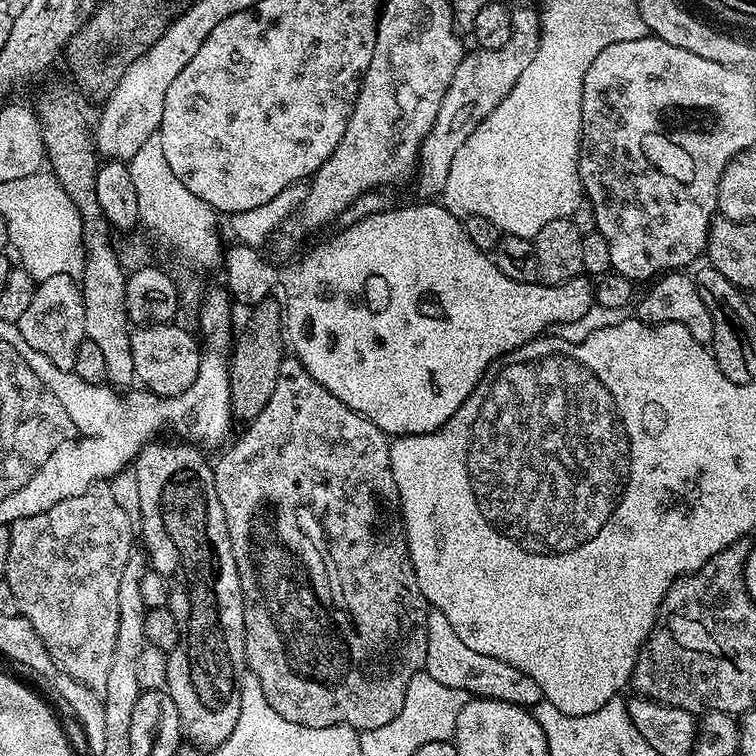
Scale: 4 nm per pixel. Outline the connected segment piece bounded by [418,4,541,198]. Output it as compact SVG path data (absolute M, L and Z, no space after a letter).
M524 4L521 8L518 6L512 8L512 37L506 46L498 50L486 50L477 47L476 52L469 51L454 72L454 78L450 80L450 86L442 98L442 106L438 110L438 118L434 118L434 126L430 134L424 139L424 144L420 147L420 159L418 161L418 173L420 172L420 192L421 197L436 198L443 193L446 186L446 178L450 178L450 166L454 163L454 154L458 154L458 149L462 147L462 142L486 122L486 118L510 94L514 84L520 79L520 75L529 68L530 62L534 59L534 54L538 51L540 38L540 14L539 7L531 8L530 5Z

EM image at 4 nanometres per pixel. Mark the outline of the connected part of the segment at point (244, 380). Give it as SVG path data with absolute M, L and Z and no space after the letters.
M269 298L258 302L247 313L248 321L240 332L240 337L235 337L230 348L228 362L228 377L230 378L230 394L232 395L232 415L237 421L251 422L266 410L266 402L270 402L270 394L274 394L274 385L278 383L278 366L284 361L286 355L286 333L282 319L282 304L279 299Z

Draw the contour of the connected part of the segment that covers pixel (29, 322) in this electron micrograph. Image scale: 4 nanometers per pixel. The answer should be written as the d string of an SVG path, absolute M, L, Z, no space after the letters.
M54 274L54 278L39 281L34 290L34 299L18 321L20 333L22 338L26 338L27 344L34 346L38 354L50 358L54 366L67 372L72 371L74 358L78 358L78 346L82 346L86 338L85 326L84 295L80 292L77 277L66 274Z

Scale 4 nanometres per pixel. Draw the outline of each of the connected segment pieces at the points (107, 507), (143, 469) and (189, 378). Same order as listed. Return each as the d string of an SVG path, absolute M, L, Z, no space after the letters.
M108 482L92 484L82 494L58 502L58 506L50 506L50 510L46 510L42 514L34 514L30 518L13 520L10 525L8 565L2 573L3 579L7 580L14 592L19 615L25 616L30 622L30 626L34 626L34 630L38 630L38 636L42 638L46 650L50 650L50 656L54 658L54 662L66 674L70 674L72 678L82 682L90 690L101 694L106 690L106 681L114 658L114 642L118 642L118 586L122 582L122 570L126 570L126 562L134 551L134 544L132 544L132 532L134 536L133 517L132 520L128 517L127 510L120 505L120 500L116 497L116 492L111 488L112 486Z
M159 440L145 444L134 457L136 504L140 507L138 532L144 535L143 547L151 567L166 578L168 607L174 618L178 618L180 641L176 649L168 653L166 691L174 698L174 706L178 706L183 739L201 750L211 750L230 738L240 713L238 682L246 674L242 586L226 530L226 514L222 514L222 502L218 502L214 490L213 465L204 461L205 453L191 442L167 444Z
M179 323L170 324L146 324L137 327L130 338L130 354L134 358L134 370L136 380L144 383L149 393L154 396L177 396L186 394L190 386L198 378L198 366L200 365L200 353L202 351L198 340L195 340L184 328L179 328Z

